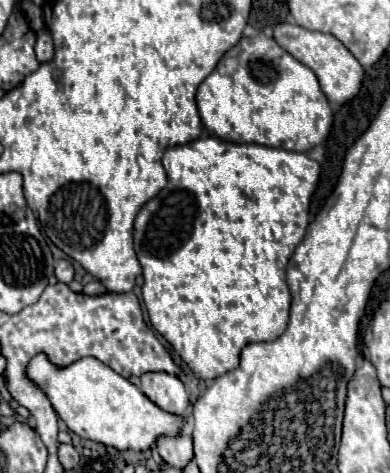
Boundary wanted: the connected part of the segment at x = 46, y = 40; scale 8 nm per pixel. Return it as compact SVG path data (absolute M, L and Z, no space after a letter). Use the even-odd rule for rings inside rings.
M47 30L37 32L37 44L35 44L35 54L39 62L47 62L53 56L53 40Z

